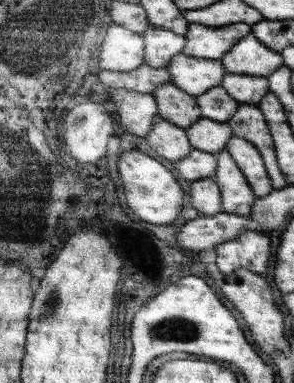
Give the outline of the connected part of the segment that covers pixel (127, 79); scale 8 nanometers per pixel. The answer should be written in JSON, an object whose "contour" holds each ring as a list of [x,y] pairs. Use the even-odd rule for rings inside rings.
{"contour":[[[143,63],[138,69],[127,73],[113,73],[113,71],[101,71],[99,79],[103,85],[111,89],[133,90],[140,94],[151,94],[156,87],[164,83],[170,83],[170,73],[165,68],[152,68]]]}

